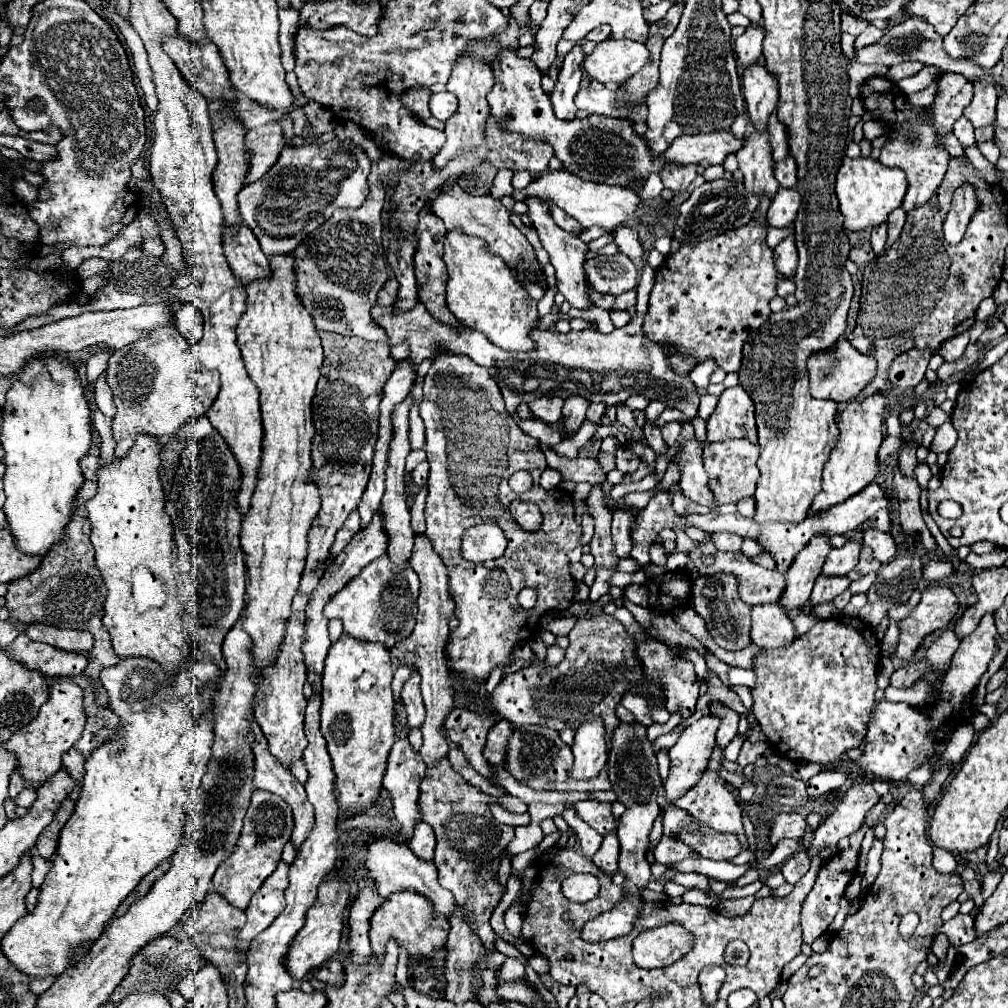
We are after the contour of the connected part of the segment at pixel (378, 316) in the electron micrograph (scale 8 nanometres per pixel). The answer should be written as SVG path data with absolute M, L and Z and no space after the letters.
M646 262L637 290L636 313L629 325L615 329L609 335L599 333L597 329L585 331L543 331L533 329L529 337L537 343L533 351L527 353L509 353L501 347L495 347L481 331L469 327L445 325L439 319L431 317L423 303L417 303L409 311L397 311L393 307L377 305L373 309L373 319L389 335L389 345L399 345L407 341L411 347L411 361L421 363L425 359L435 359L439 353L447 355L465 355L477 365L485 367L491 377L497 381L507 411L519 403L529 403L541 395L557 395L567 399L571 395L581 395L591 403L615 405L627 401L631 395L641 393L647 399L661 399L669 407L679 409L685 417L695 417L699 409L699 397L693 391L693 381L689 377L675 375L669 365L669 351L663 345L657 345L643 335L642 325L647 313L649 297L655 283L655 272Z

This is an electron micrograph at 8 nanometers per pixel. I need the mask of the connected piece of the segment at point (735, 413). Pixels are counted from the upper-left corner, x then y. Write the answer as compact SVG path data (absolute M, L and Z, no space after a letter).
M741 385L721 393L717 409L707 421L707 441L727 439L749 439L751 443L757 443L753 401Z

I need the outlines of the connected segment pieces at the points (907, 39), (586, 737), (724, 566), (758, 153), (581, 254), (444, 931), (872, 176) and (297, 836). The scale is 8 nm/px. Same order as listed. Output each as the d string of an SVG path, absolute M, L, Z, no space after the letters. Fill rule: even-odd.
M913 17L905 19L899 25L887 27L883 39L877 45L857 49L857 63L883 63L883 65L891 67L891 65L899 65L903 61L921 61L923 65L937 67L941 73L959 73L967 79L973 79L973 77L979 77L979 75L989 77L987 71L983 71L979 65L973 65L973 61L951 59L949 53L945 53L945 49L943 49L943 39L937 37L937 33L933 33L933 27L925 25L925 21L917 21Z
M601 719L587 721L577 729L573 751L573 767L569 769L569 777L573 779L593 779L599 775L603 765L607 763L607 747L605 747L605 731L601 727Z
M705 533L705 539L699 541L693 551L687 553L689 559L693 561L693 571L695 571L697 575L703 577L703 575L713 575L713 573L729 573L729 575L737 577L737 581L739 581L739 597L741 597L747 605L779 603L777 597L781 597L781 589L783 589L783 585L785 585L785 583L783 583L785 577L783 577L779 571L771 571L771 569L763 569L761 565L755 565L755 563L753 563L749 557L745 557L741 551L735 551L735 553L719 553L719 551L715 551L715 553L713 553L713 549L715 549L715 545L713 545L713 541L711 541L711 533ZM707 553L713 553L713 555L715 555L713 567L703 567L701 561L699 561L699 559L701 559L703 555L707 555Z
M753 133L747 137L745 147L737 153L739 169L745 175L745 189L749 193L755 193L757 197L769 197L773 199L779 185L773 177L773 159L771 159L771 147L769 147L769 133Z
M525 197L525 203L529 207L527 215L531 219L531 225L533 229L539 233L539 239L545 247L545 251L549 253L551 257L551 265L555 267L557 271L557 289L559 293L565 297L565 301L571 303L571 307L577 307L577 309L587 309L591 307L591 301L589 301L589 293L587 293L587 285L585 285L585 275L583 275L583 263L585 263L585 253L589 251L587 249L587 243L583 243L579 237L573 237L571 233L563 231L551 217L549 209L547 209L547 203L539 197Z
M395 893L393 897L389 897L385 905L381 905L377 915L373 915L371 931L369 931L371 947L373 953L377 955L377 963L383 961L385 945L391 939L407 949L409 959L419 959L419 957L431 959L435 951L445 947L447 935L449 935L449 923L437 921L437 917L433 917L433 905L429 905L425 897L417 897L417 893Z
M845 157L837 171L837 183L835 183L839 209L845 217L843 227L847 231L859 231L885 223L889 213L901 207L905 191L907 191L907 179L905 173L901 173L901 169L889 169L871 157L857 157L857 159Z
M249 715L249 723L251 723L251 731L255 735L255 741L253 741L253 755L255 755L255 765L253 765L253 785L257 789L263 789L263 791L269 791L269 793L275 793L279 795L285 803L289 803L289 807L293 809L293 817L295 817L295 829L293 829L293 835L291 835L291 841L301 847L301 841L305 841L309 829L313 829L313 807L309 805L307 797L305 797L305 789L299 781L295 781L295 777L289 773L285 773L285 769L277 769L277 765L273 765L273 757L269 757L269 751L267 751L267 745L265 745L265 735L261 731L261 727L255 723L253 715Z

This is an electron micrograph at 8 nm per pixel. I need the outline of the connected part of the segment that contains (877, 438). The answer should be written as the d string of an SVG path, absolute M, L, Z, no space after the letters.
M873 395L873 397L865 397L861 401L851 401L843 409L843 413L839 413L837 425L841 429L841 435L839 435L837 449L833 449L829 461L825 463L823 489L815 497L813 507L811 507L815 513L821 513L821 511L825 511L837 503L847 501L849 497L857 495L869 483L875 481L875 477L879 473L877 453L879 453L879 447L883 441L883 419L887 417L887 405L885 403L887 403L885 397Z

